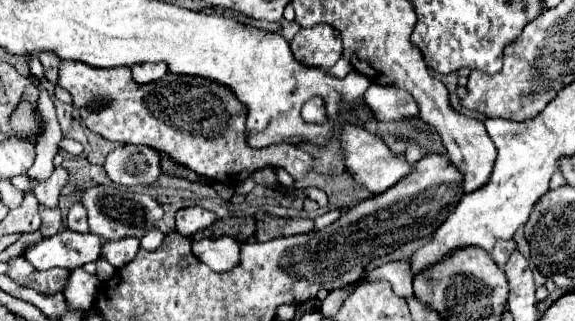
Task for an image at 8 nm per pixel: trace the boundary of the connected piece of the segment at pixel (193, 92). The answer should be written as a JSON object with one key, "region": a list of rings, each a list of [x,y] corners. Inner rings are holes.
{"region":[[[62,60],[60,64],[60,78],[58,84],[72,94],[74,106],[80,112],[80,118],[88,130],[100,134],[102,138],[118,144],[146,144],[156,148],[158,152],[166,152],[172,160],[182,166],[188,166],[196,174],[202,174],[210,180],[222,182],[230,188],[238,186],[252,172],[260,168],[284,168],[296,182],[304,180],[304,176],[312,170],[314,158],[300,150],[294,144],[280,143],[266,148],[252,148],[246,140],[246,106],[236,98],[236,94],[214,80],[198,78],[198,76],[184,76],[184,74],[166,74],[162,80],[138,84],[132,78],[128,66],[120,68],[92,68],[88,64],[76,60]]]}

